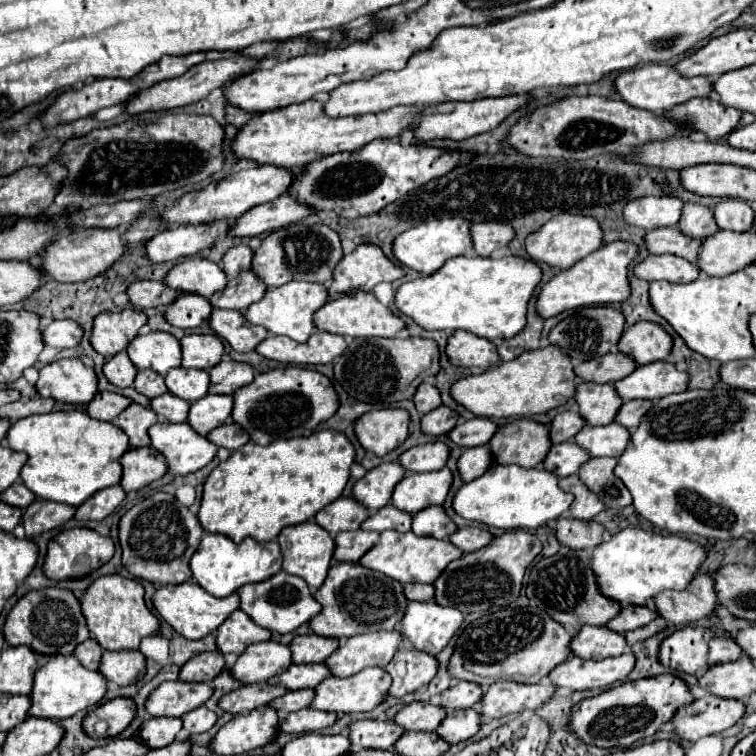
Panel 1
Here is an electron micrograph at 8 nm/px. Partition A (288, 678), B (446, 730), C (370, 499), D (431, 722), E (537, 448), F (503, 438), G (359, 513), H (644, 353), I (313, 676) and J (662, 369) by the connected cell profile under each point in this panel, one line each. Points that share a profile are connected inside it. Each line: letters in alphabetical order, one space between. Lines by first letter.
A I
B
C
D
E F
G
H
J

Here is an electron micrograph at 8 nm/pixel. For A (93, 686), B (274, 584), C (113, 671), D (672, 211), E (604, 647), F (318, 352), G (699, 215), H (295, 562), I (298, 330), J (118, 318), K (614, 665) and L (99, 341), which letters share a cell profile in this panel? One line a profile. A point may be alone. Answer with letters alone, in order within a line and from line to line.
A
B
C
D
E
F
G
H
I
J L
K

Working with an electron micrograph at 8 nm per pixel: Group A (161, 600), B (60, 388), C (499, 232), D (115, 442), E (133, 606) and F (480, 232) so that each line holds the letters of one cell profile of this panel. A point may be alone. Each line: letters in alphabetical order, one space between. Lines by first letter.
A
B
C F
D
E

